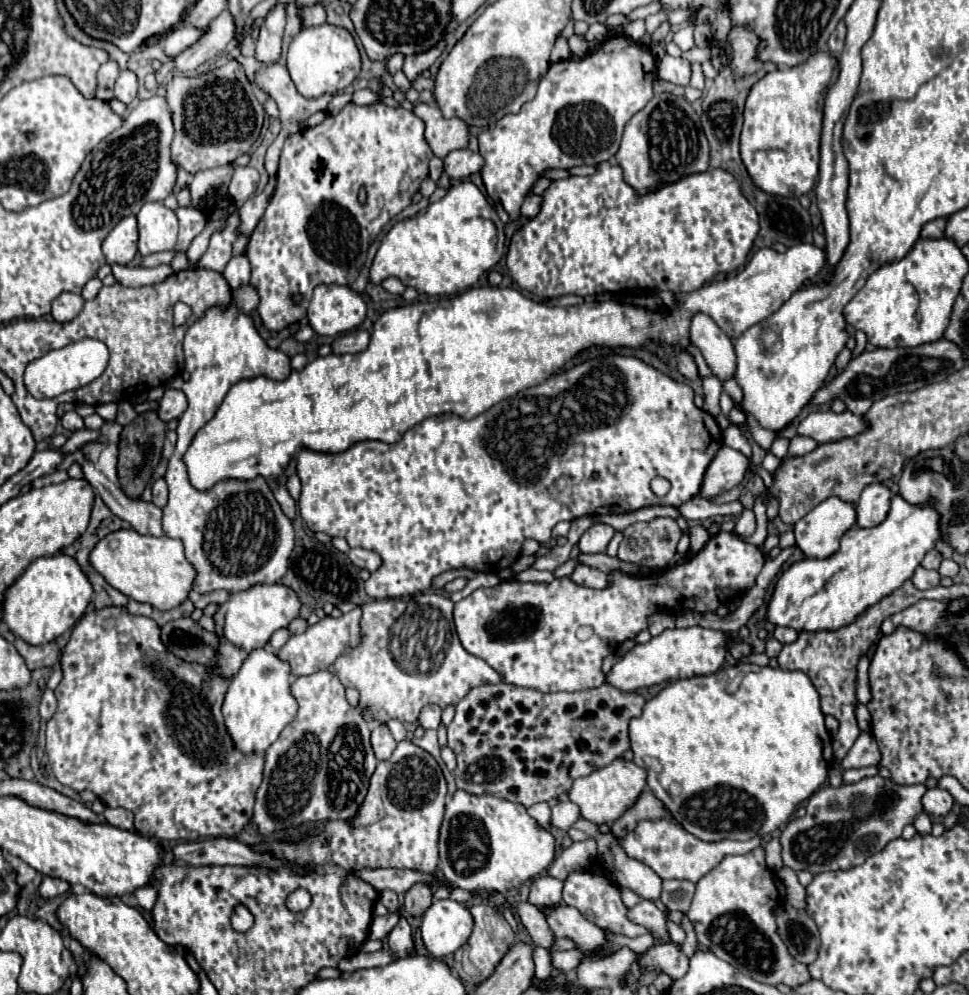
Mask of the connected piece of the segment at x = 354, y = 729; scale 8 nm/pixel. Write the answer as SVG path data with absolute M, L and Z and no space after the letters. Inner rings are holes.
M317 671L307 677L297 677L291 683L291 695L297 699L299 711L297 717L281 731L279 739L265 751L263 783L257 789L251 815L251 823L263 837L295 829L303 823L325 823L333 819L351 823L367 797L369 781L377 767L377 759L371 747L371 727L359 709L347 703L345 687L335 673Z

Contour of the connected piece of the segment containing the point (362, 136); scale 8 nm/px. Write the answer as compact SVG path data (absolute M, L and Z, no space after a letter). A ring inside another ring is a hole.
M349 103L341 113L327 115L323 123L285 139L275 193L265 215L251 233L245 251L251 261L251 283L261 297L257 311L269 331L281 331L301 321L317 285L351 285L359 277L371 243L395 215L411 205L413 195L429 175L433 151L423 131L423 121L407 109L391 109L383 103L369 107ZM361 185L367 187L367 199L363 203L357 197ZM295 295L301 295L301 301L293 301Z

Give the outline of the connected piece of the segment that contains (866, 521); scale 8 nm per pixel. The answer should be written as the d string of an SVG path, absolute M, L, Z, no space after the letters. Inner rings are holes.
M871 483L863 489L857 501L857 525L875 527L885 521L891 507L891 491L883 483Z

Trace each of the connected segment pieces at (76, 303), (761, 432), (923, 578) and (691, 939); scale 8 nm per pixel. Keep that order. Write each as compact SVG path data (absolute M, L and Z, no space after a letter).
M65 291L65 293L61 293L59 297L53 299L53 303L51 303L51 315L59 323L67 323L67 321L71 321L81 311L83 303L85 303L85 299L81 295Z
M747 415L747 429L749 429L749 433L753 435L753 439L755 439L765 451L769 451L775 433L769 431L769 429L763 429L761 425L755 425L755 417L753 417L753 415Z
M917 567L911 581L919 589L933 589L933 587L937 587L941 583L941 575L939 575L939 571L929 571L929 569Z
M687 915L683 917L681 927L686 933L686 938L683 942L679 943L679 945L681 951L691 958L696 953L699 944L693 929L693 924L689 921Z

